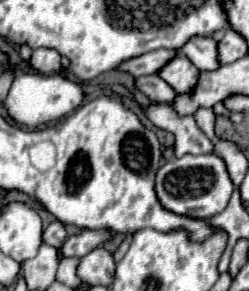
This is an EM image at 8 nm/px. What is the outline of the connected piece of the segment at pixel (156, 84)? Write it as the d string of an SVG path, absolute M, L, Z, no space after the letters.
M157 74L135 78L135 88L143 92L151 102L171 102L175 96L175 90Z

